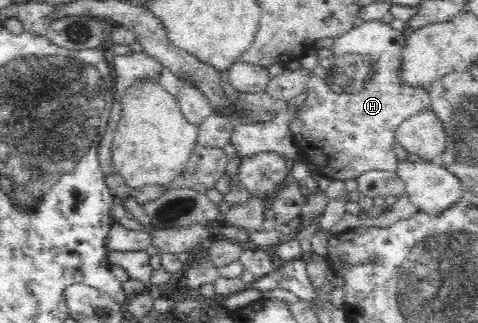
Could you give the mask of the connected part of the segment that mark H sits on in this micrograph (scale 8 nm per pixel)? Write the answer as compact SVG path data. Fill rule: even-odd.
M380 20L365 22L334 39L331 57L319 59L313 75L305 82L307 97L290 130L305 161L313 163L328 179L350 180L370 169L397 170L398 156L394 153L397 128L412 114L431 108L429 88L406 84L402 78L406 43L406 35L392 28L390 23L384 24Z

